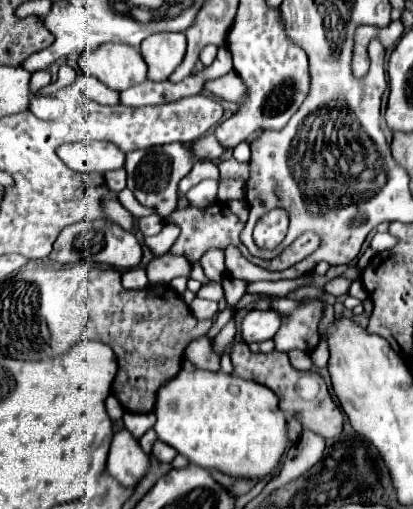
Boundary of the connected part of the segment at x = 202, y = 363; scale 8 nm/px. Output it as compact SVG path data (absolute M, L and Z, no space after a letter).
M206 337L194 339L186 351L184 357L188 361L192 361L198 369L206 369L206 371L220 371L220 357L212 351L212 345Z

